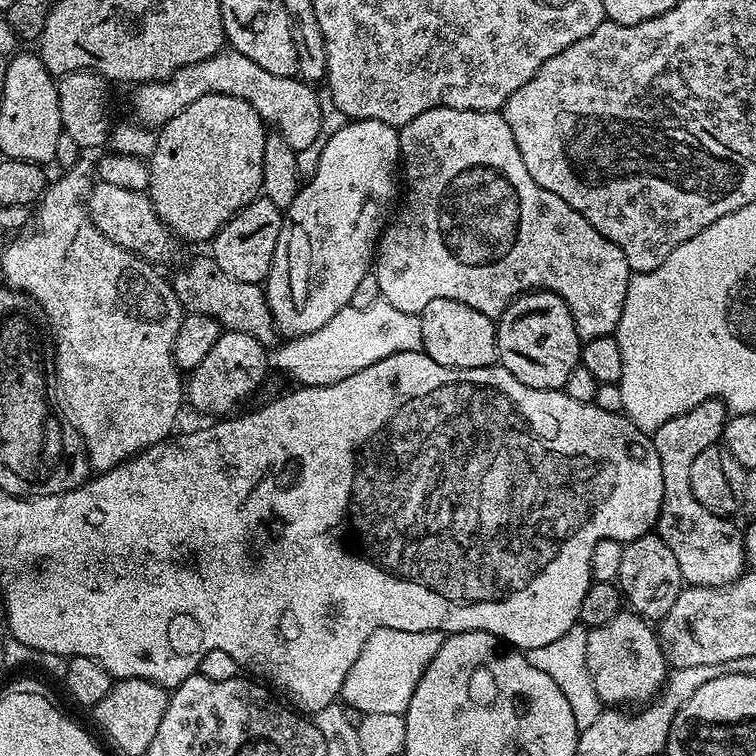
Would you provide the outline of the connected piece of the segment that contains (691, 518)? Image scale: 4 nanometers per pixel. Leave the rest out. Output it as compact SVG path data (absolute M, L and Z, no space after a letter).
M707 400L698 402L698 406L686 410L686 414L678 414L678 418L670 418L670 422L651 433L654 450L658 450L658 462L662 462L662 502L654 532L670 546L688 586L719 588L733 584L746 571L744 532L736 529L731 519L706 510L690 490L690 465L706 446L721 443L724 425L729 419L730 413L721 400Z

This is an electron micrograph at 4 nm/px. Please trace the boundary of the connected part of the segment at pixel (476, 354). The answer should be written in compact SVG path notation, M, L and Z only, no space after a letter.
M434 298L430 306L419 313L422 322L422 351L434 362L448 366L452 370L466 368L490 368L497 363L496 327L493 317L478 314L462 302L450 298Z

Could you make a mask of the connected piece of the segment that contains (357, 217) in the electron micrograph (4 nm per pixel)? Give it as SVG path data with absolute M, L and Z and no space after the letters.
M348 120L328 141L326 140L323 141L323 144L325 143L324 149L321 150L320 157L316 160L316 173L309 180L307 177L300 193L286 210L284 225L278 234L278 246L274 246L274 262L270 266L270 274L266 281L266 295L270 314L276 323L277 333L284 338L305 336L322 326L326 326L326 322L330 322L330 318L334 318L334 314L338 314L338 310L349 307L355 301L352 299L355 298L356 291L363 286L364 279L367 276L369 279L370 273L373 271L376 245L380 243L380 238L384 235L384 230L390 223L390 213L398 200L398 169L401 167L402 161L400 158L400 133L397 129L390 127L386 122L378 122L377 120Z

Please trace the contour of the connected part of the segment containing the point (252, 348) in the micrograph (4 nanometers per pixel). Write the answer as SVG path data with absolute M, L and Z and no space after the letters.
M221 331L218 342L214 342L213 348L210 349L210 354L206 354L206 358L202 358L202 362L198 362L198 366L191 369L189 376L192 377L187 377L187 403L192 403L198 411L205 412L206 415L212 416L211 418L227 417L235 409L232 408L235 404L242 403L263 382L267 372L270 372L270 352L265 344L245 332Z

